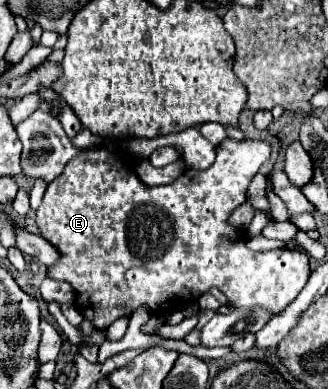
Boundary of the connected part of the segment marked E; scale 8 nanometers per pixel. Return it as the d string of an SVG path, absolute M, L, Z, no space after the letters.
M226 138L216 146L216 160L210 168L188 168L172 184L146 186L136 176L130 165L130 156L124 150L82 150L66 164L64 172L48 184L42 204L36 210L40 234L64 254L60 266L52 266L48 276L54 280L66 280L78 290L76 310L98 330L108 328L120 316L130 316L142 304L152 312L166 312L166 308L172 306L168 302L170 296L180 296L180 300L190 302L208 288L224 292L228 304L234 308L264 308L274 314L282 312L308 282L312 272L308 254L290 248L252 252L246 248L244 230L226 224L228 216L246 202L248 184L268 156L270 144L262 140Z

